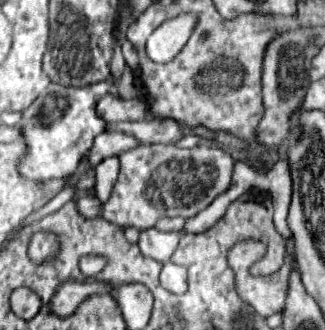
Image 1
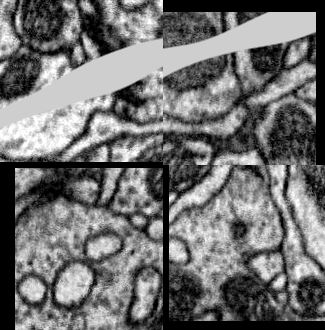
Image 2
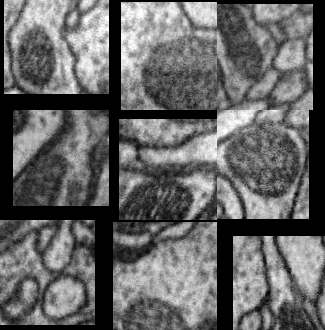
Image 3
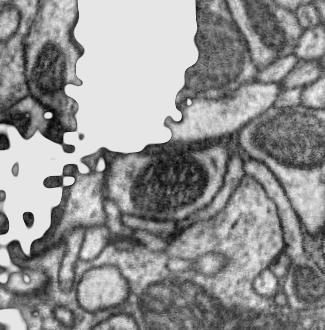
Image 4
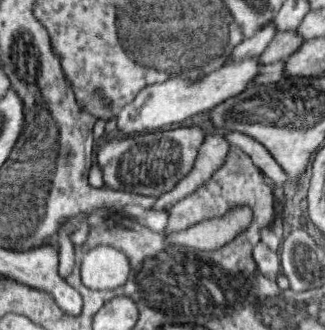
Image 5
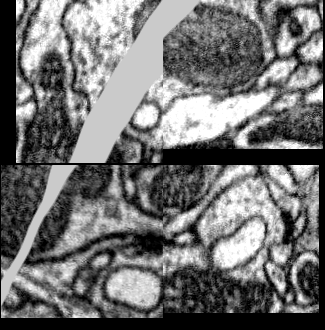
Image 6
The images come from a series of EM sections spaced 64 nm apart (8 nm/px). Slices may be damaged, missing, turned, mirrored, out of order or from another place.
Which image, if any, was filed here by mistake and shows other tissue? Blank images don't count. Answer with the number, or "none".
none

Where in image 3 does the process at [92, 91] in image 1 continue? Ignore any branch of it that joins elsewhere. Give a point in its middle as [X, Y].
[20, 130]

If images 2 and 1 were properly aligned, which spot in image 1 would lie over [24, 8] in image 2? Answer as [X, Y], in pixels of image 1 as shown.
[51, 50]

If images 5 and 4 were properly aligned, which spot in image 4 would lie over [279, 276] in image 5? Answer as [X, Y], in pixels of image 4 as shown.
[281, 296]

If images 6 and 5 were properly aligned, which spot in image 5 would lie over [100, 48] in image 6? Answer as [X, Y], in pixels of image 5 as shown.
[74, 40]

